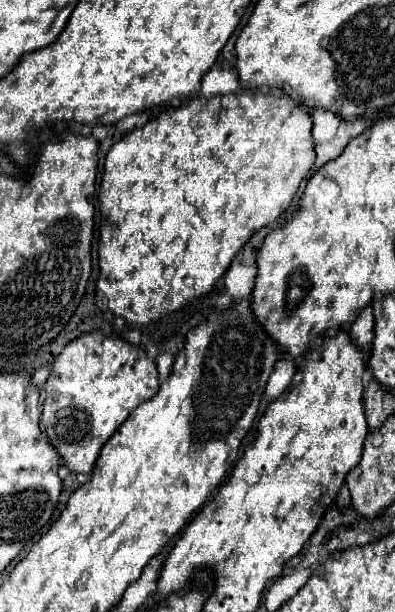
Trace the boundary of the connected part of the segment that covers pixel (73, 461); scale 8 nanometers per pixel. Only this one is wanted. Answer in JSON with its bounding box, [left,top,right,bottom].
[41,331,159,473]

